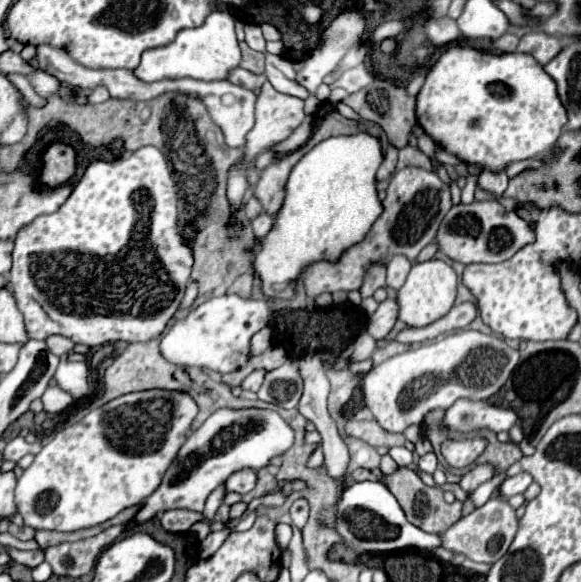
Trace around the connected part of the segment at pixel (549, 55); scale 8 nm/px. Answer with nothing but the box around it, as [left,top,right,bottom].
[517,31,563,65]

